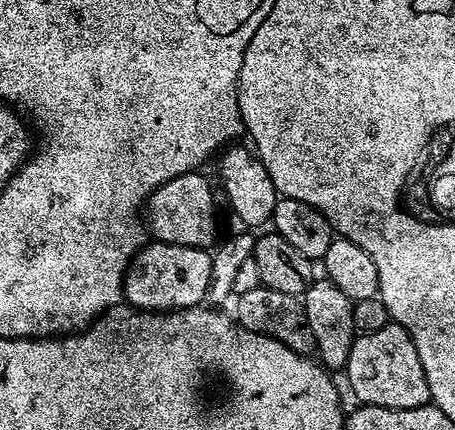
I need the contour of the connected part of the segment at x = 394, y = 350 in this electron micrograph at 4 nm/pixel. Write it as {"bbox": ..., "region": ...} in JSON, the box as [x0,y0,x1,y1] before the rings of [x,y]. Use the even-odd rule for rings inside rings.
{"bbox":[345,321,431,411],"region":[[[394,321],[377,333],[356,334],[345,368],[353,393],[360,404],[369,407],[392,407],[398,411],[428,406],[431,390],[421,365],[421,357],[406,327]]]}

